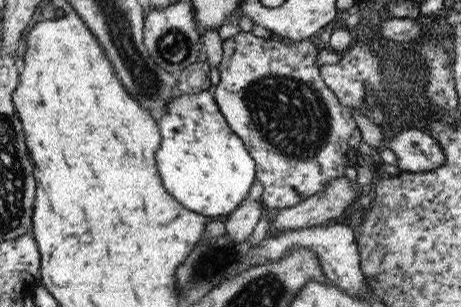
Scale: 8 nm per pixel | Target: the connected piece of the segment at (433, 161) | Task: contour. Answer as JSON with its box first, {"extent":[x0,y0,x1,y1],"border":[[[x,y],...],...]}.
{"extent":[387,129,444,174],"border":[[[406,129],[387,141],[393,151],[401,174],[433,171],[444,164],[442,147],[431,133],[420,129]]]}

